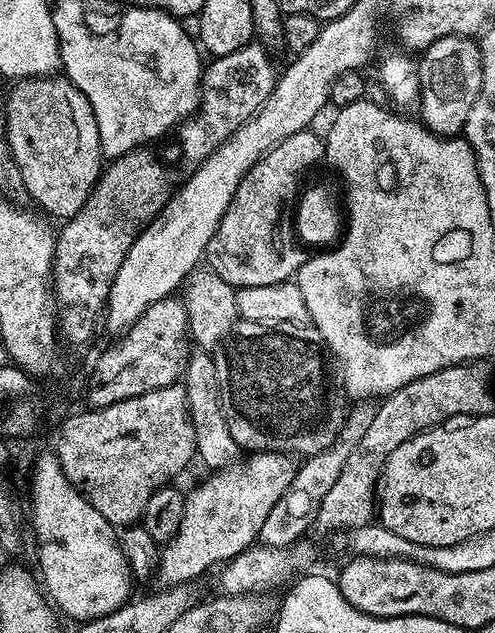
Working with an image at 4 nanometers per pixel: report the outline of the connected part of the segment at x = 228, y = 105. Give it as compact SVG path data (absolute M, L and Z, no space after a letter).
M253 41L237 50L236 53L216 56L206 64L203 78L200 79L200 100L196 111L178 128L181 141L186 147L185 151L191 155L193 162L202 162L214 153L241 124L247 123L259 111L259 107L271 95L277 75L276 72L273 73L271 61L266 54L268 55L268 52L263 44Z

